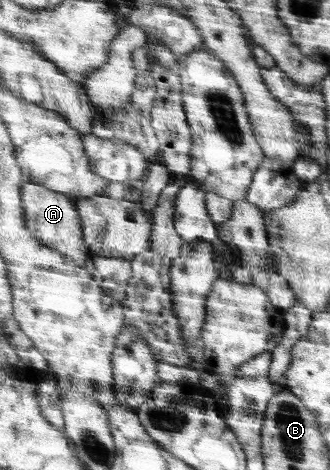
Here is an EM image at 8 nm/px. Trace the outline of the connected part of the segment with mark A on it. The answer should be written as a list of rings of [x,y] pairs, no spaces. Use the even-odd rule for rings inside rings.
[[[27,181],[22,188],[28,229],[43,243],[51,248],[73,257],[79,264],[91,266],[93,257],[90,245],[84,239],[84,220],[76,205],[75,196],[55,192],[45,185]]]

